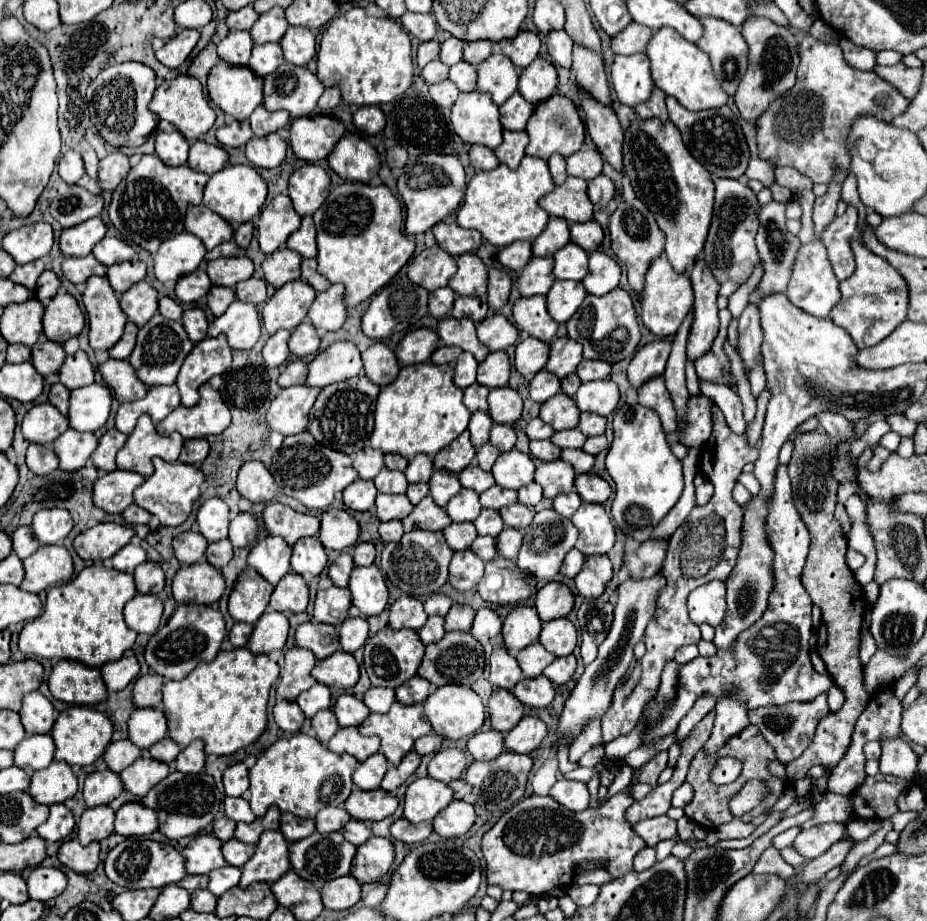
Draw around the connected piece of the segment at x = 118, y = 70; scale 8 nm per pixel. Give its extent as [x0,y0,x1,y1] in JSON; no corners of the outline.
[87,63,157,147]

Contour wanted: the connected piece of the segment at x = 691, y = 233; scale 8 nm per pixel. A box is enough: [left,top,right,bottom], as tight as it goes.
[625,119,715,273]

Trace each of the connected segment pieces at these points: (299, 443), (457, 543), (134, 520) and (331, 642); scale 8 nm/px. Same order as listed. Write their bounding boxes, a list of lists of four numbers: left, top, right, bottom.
[[271,431,357,509],[443,523,477,551],[123,505,151,525],[295,621,341,659]]

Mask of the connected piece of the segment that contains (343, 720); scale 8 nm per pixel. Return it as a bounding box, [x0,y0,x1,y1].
[333,693,371,727]

